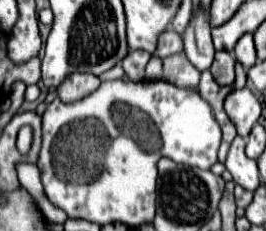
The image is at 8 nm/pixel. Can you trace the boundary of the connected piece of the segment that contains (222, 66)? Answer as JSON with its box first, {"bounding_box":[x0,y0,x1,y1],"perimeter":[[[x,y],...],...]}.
{"bounding_box":[211,51,235,85],"perimeter":[[[217,51],[215,61],[211,65],[211,75],[219,85],[233,85],[235,81],[235,57],[227,51]]]}

